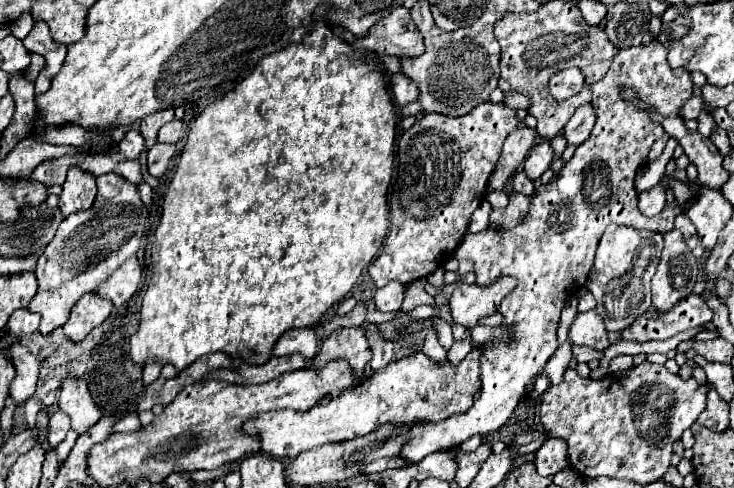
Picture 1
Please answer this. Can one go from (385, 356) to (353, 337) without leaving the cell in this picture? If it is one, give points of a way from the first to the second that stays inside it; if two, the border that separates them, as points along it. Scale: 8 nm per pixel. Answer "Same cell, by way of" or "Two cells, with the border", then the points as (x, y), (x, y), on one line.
Two cells, with the border (364, 330), (370, 348), (373, 352), (372, 359), (370, 360), (370, 362), (366, 364), (365, 367), (365, 377)

